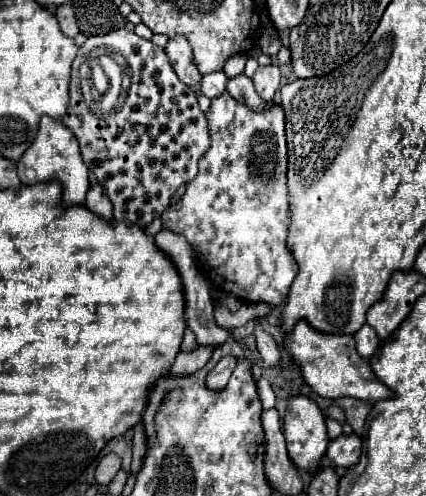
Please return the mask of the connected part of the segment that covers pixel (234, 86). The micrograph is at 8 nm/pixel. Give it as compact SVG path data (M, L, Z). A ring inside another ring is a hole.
M244 73L228 79L226 91L228 91L234 99L238 99L240 103L244 103L244 105L248 105L248 107L254 107L254 109L264 109L264 107L272 105L272 103L262 101L262 99L256 95L254 85L252 85L252 79L248 79Z

